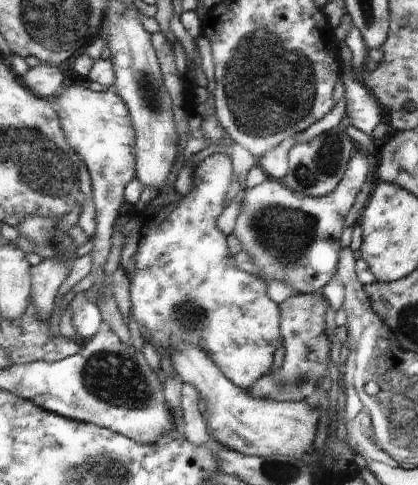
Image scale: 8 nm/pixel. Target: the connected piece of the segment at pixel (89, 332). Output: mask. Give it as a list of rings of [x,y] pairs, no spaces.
[[[80,292],[68,304],[73,315],[72,327],[80,341],[92,339],[102,329],[102,318],[96,303],[91,302],[86,292]]]

